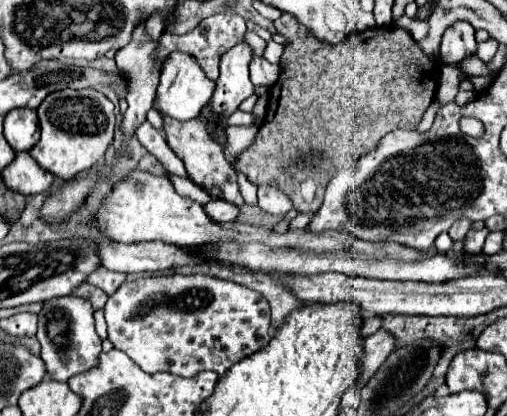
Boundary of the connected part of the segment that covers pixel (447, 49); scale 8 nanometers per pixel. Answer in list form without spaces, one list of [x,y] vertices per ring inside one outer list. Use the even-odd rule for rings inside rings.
[[[454,22],[442,36],[442,62],[456,66],[462,58],[476,54],[476,38],[474,38],[474,26],[468,26],[468,22]]]

